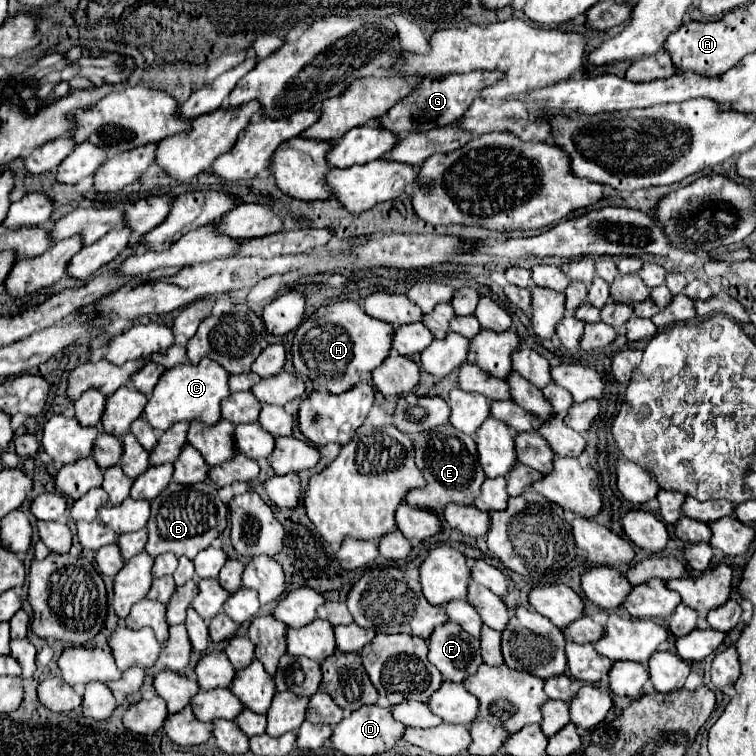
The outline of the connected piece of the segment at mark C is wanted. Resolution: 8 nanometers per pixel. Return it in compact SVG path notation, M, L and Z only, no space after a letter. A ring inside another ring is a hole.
M203 358L197 366L195 364L181 364L175 368L169 368L161 374L157 386L153 388L143 418L159 432L167 430L175 422L189 422L189 420L199 420L207 426L213 426L219 418L219 402L229 396L229 386L227 386L227 372L221 368L217 362L211 358Z

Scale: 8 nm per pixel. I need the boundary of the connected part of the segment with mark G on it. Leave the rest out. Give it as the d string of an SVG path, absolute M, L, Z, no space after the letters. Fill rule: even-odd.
M467 72L467 74L449 74L441 80L425 78L421 86L409 94L407 98L399 100L387 114L379 118L381 126L395 132L397 136L405 136L409 132L423 132L429 128L441 128L453 122L459 122L461 116L467 112L469 104L479 96L485 86L493 86L505 74L503 72Z

